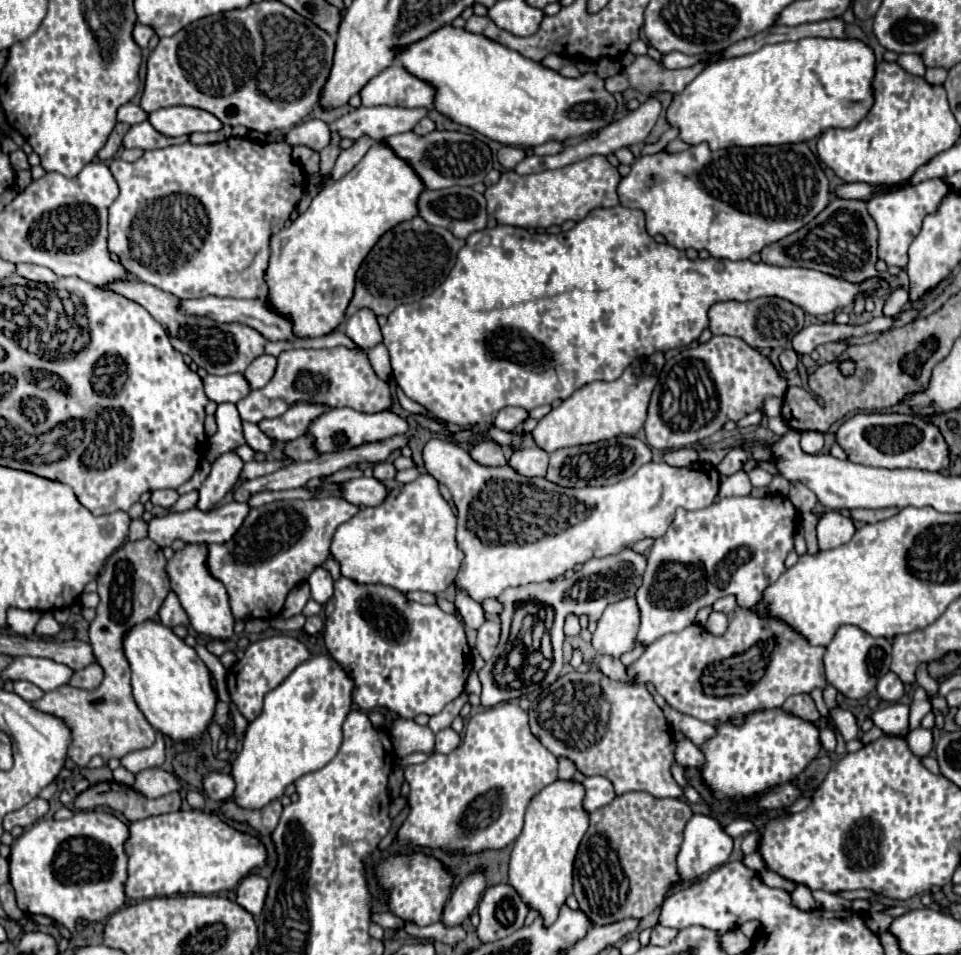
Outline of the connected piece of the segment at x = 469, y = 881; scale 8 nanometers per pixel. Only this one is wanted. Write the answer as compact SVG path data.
M478 868L476 872L462 878L462 882L454 888L448 906L444 908L442 922L446 926L460 926L476 910L484 890L486 890L484 868Z

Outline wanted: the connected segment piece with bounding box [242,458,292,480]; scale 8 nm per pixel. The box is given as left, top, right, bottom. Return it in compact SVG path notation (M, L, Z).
M284 458L280 462L248 462L242 470L242 478L246 480L252 480L252 478L258 478L258 476L264 476L264 474L270 474L270 472L276 472L278 468L282 466L288 466L292 460Z

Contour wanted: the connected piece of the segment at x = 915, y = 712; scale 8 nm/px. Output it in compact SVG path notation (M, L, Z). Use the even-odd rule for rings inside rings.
M922 686L916 688L914 692L914 702L910 706L910 726L908 726L908 732L912 732L914 728L920 726L920 720L932 710L930 702L926 700L926 690Z

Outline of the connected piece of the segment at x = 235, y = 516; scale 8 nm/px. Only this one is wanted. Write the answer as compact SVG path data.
M228 502L222 506L216 506L212 512L200 512L196 508L186 510L186 512L168 512L166 516L156 516L148 522L148 538L154 540L160 548L170 546L172 540L180 538L184 542L208 542L208 544L224 544L228 542L238 528L242 526L244 518L248 516L250 506L246 502Z

